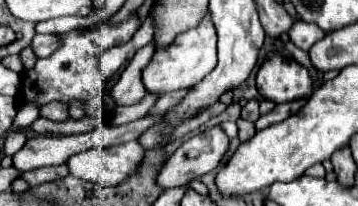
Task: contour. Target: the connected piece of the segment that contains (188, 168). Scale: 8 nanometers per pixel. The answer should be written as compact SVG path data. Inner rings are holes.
M219 124L191 136L161 168L161 174L157 176L159 186L175 188L189 184L191 180L199 180L203 174L219 166L227 148L229 136Z

